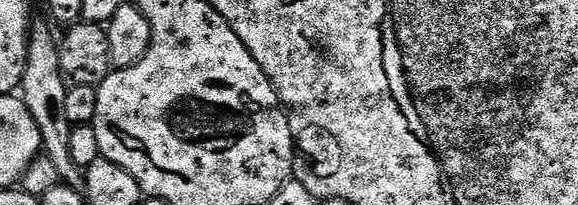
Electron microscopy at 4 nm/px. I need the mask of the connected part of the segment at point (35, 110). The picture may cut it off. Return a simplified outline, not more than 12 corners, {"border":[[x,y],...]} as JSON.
{"border":[[28,25],[18,92],[38,126],[43,155],[63,183],[83,189],[70,158],[60,45],[53,25]]}

